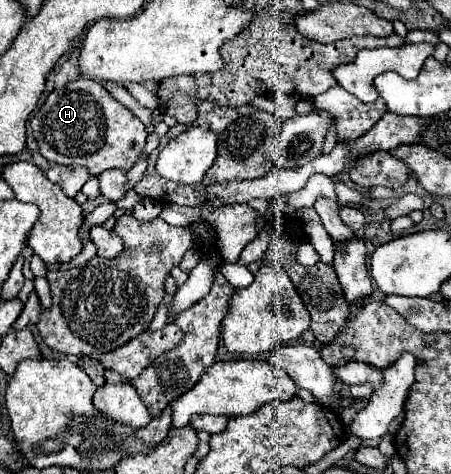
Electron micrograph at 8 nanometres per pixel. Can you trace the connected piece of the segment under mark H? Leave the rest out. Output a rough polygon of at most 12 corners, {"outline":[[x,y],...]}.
{"outline":[[93,80],[33,116],[49,162],[91,176],[135,166],[147,130]]}

